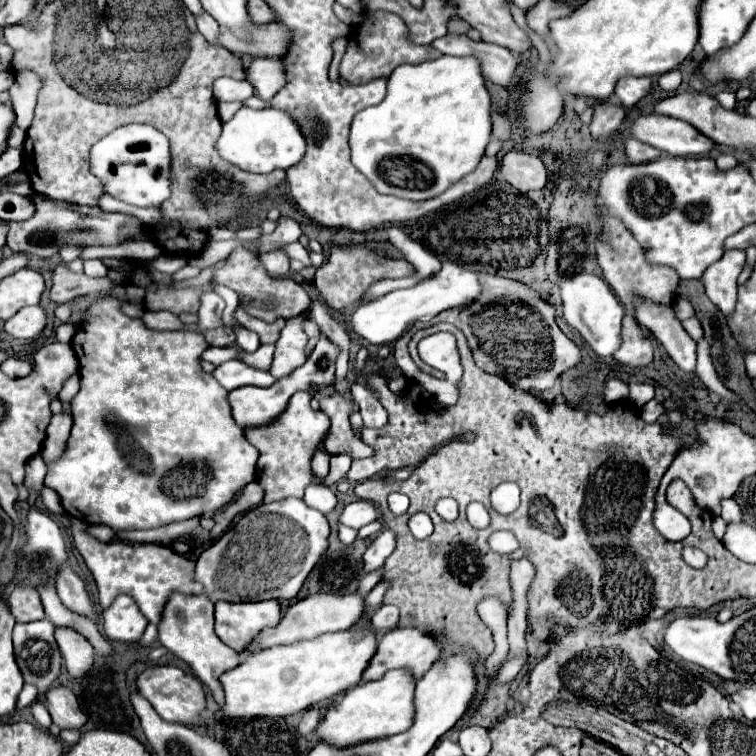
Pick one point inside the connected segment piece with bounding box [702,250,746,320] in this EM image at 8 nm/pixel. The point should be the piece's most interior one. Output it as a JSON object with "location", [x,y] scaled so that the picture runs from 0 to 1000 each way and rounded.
{"location":[951,370]}

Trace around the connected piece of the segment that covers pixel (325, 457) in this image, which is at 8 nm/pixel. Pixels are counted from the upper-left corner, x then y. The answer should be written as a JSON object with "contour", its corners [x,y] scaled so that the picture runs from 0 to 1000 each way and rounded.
{"contour":[[[421,595],[413,606],[413,624],[421,632],[429,632],[434,627],[434,611],[437,611],[437,601],[431,595]]]}

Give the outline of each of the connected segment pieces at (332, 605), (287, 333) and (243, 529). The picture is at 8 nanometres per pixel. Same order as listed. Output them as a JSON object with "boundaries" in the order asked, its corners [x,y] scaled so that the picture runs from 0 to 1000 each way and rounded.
{"boundaries":[[[[413,786],[405,788],[399,794],[394,794],[392,799],[384,799],[381,807],[373,812],[370,823],[360,831],[347,833],[328,854],[320,865],[333,865],[349,857],[360,857],[360,854],[373,854],[373,852],[389,852],[397,847],[407,847],[431,836],[447,836],[447,833],[460,833],[463,828],[468,828],[476,815],[481,810],[481,791],[474,786],[458,786],[458,788],[444,788],[444,786]]],[[[399,418],[381,423],[365,452],[365,466],[356,492],[366,501],[382,496],[399,484],[407,474],[407,466],[405,466],[407,447],[399,439],[399,431],[397,431],[399,423],[402,423]]],[[[376,659],[360,667],[344,667],[325,677],[299,706],[294,706],[278,725],[272,725],[259,741],[262,770],[270,772],[272,788],[280,796],[336,796],[336,794],[384,794],[399,778],[405,762],[434,725],[437,696],[426,677],[407,672],[402,661]]]]}

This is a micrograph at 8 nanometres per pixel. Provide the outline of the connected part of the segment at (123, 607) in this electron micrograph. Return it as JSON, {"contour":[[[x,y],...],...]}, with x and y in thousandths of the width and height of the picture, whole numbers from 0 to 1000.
{"contour":[[[156,788],[138,810],[138,836],[148,847],[183,849],[193,833],[196,820],[183,807],[172,788]]]}

